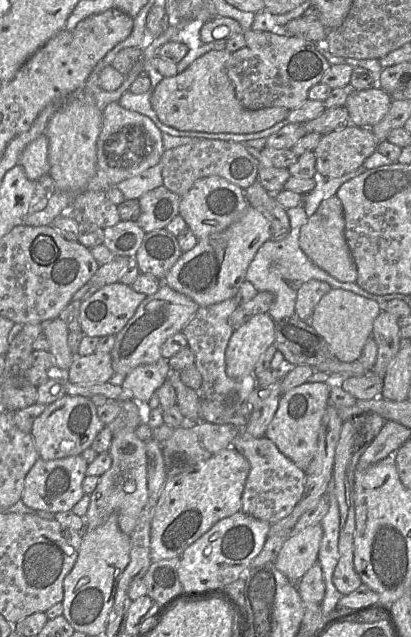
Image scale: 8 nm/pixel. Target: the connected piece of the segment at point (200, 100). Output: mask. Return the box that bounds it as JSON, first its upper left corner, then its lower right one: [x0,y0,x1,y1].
[151,50,288,134]

